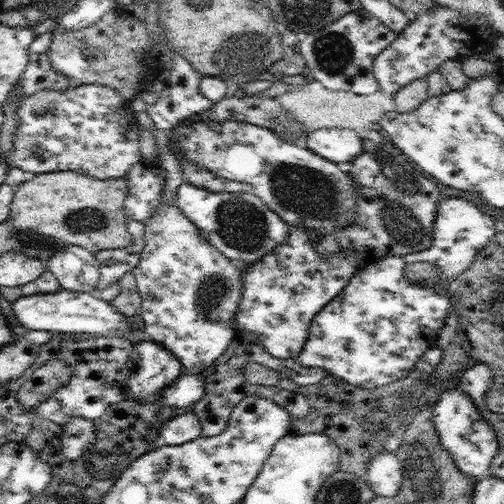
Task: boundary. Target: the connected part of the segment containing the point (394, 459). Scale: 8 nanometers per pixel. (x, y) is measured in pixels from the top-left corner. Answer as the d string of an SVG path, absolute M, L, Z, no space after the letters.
M383 453L369 460L366 481L374 489L376 495L392 498L402 486L404 477L402 463L395 453Z

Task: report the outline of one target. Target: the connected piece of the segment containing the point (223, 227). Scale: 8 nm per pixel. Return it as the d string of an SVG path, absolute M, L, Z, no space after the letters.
M183 182L176 191L176 205L198 227L200 234L242 272L248 272L249 264L257 263L286 242L289 235L289 224L252 191L212 192Z

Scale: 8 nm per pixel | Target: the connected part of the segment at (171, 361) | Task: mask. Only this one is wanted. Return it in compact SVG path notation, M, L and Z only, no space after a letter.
M144 337L144 342L134 343L129 360L130 399L136 404L160 402L159 392L172 386L183 372L176 355Z

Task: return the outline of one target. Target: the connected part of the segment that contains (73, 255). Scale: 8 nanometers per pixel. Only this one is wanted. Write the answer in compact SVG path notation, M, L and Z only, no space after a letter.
M68 244L64 250L55 252L46 266L64 290L95 292L100 282L100 266L95 253L80 245Z

